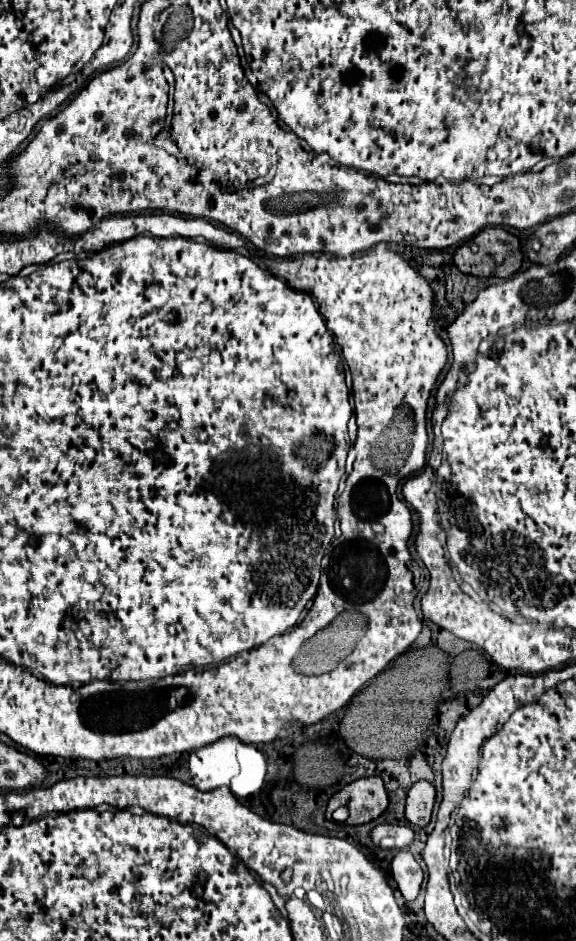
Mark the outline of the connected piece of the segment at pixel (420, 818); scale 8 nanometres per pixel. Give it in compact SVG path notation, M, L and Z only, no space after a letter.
M418 781L418 783L412 785L412 789L408 791L406 811L404 811L404 815L406 815L410 825L426 827L430 823L434 797L436 797L436 789L434 789L432 783Z

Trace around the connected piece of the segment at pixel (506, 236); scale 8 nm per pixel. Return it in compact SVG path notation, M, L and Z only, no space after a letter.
M488 227L482 229L478 235L474 235L472 239L468 239L466 243L462 243L456 251L454 251L454 265L468 275L476 275L476 277L502 277L508 279L512 277L520 265L522 265L522 245L520 239L516 235L512 235L506 229L500 227Z

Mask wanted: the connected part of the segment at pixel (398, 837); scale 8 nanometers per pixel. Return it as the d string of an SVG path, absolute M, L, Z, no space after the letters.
M382 823L370 831L372 841L382 849L404 849L412 843L414 831L406 825L390 825Z

